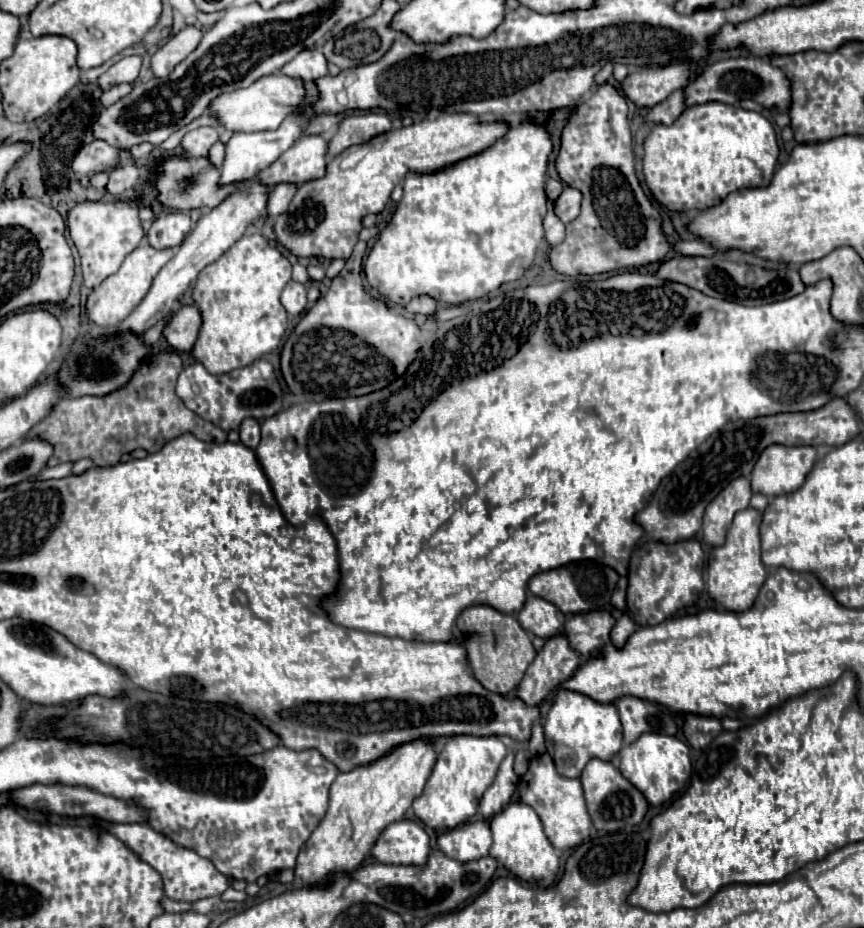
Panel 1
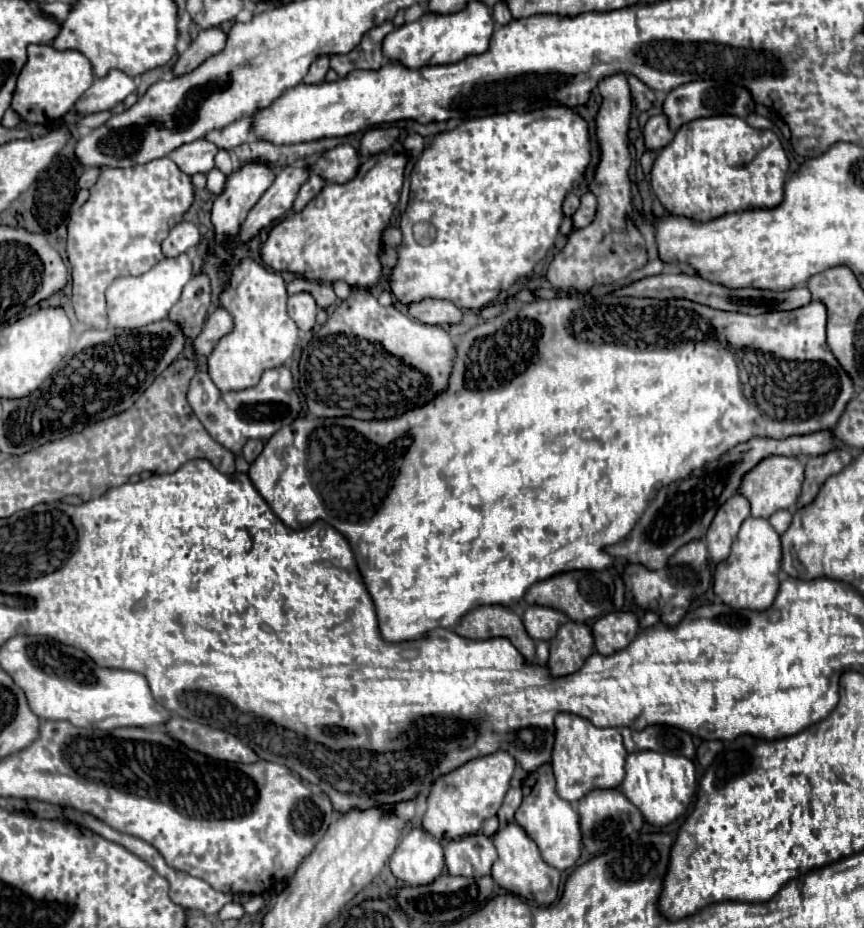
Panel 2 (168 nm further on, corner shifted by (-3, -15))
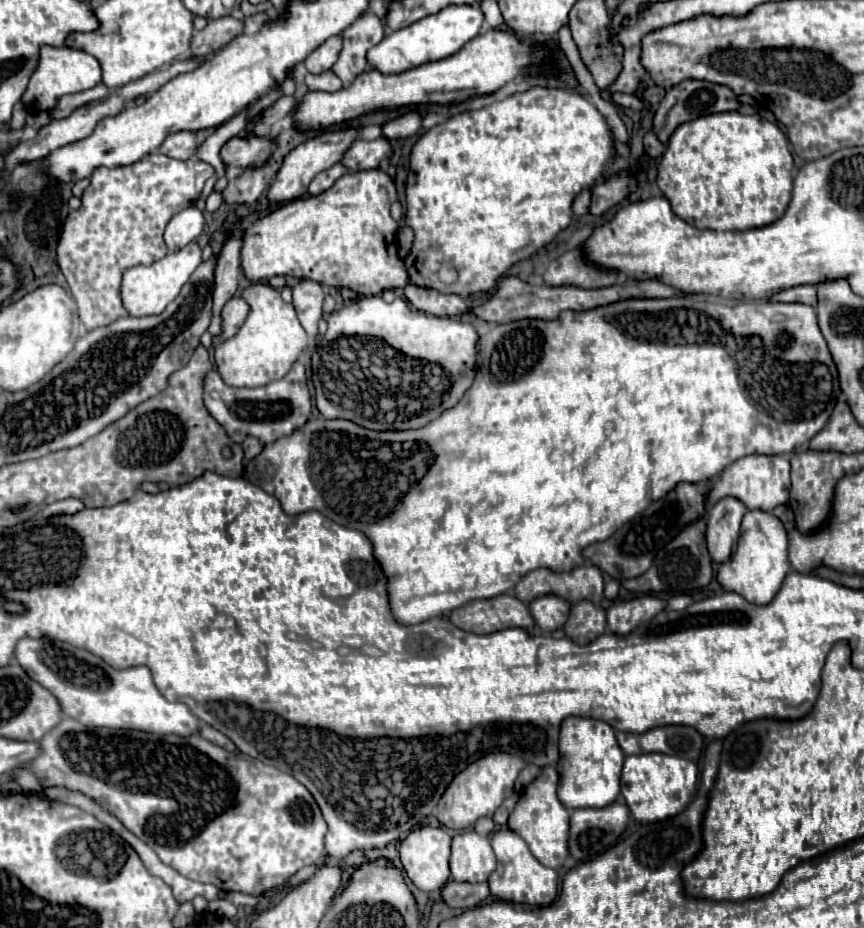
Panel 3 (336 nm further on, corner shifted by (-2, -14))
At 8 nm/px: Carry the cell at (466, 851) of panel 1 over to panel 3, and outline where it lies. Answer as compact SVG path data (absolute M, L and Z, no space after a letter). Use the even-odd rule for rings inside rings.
M472 830L456 834L452 838L450 870L456 882L486 882L496 870L496 856L490 840Z

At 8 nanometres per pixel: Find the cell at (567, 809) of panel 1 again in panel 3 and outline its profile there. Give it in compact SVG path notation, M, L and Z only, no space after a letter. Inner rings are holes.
M554 766L542 768L540 778L536 778L520 796L514 812L508 818L508 828L524 842L528 842L528 848L532 850L532 856L548 866L548 868L560 868L564 860L568 858L568 822L570 814L562 806L562 802L556 796L556 786L558 786L558 772Z

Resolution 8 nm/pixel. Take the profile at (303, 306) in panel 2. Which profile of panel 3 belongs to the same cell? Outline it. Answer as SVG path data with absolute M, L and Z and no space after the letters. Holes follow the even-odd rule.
M304 278L294 286L294 308L300 318L300 324L304 326L310 338L318 336L318 320L322 318L322 302L324 302L322 284Z

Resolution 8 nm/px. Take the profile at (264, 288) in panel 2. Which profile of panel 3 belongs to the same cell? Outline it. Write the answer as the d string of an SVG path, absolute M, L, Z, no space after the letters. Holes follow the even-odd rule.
M250 284L244 294L250 304L250 314L234 338L224 340L216 348L216 366L228 386L264 386L268 382L280 380L288 374L292 364L298 360L300 352L308 346L308 336L302 324L298 322L296 310L292 304L286 304L280 296L280 290L274 290L270 284Z

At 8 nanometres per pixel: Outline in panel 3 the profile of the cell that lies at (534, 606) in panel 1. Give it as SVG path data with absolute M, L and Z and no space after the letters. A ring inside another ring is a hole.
M546 594L546 596L538 596L530 604L530 612L542 632L552 632L564 626L570 612L570 602L560 596Z

